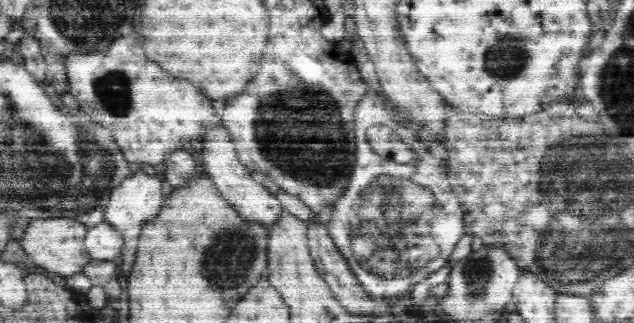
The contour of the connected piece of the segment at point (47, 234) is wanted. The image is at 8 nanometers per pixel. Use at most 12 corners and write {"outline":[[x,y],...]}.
{"outline":[[68,218],[31,220],[20,241],[29,266],[65,278],[92,259],[88,229]]}

